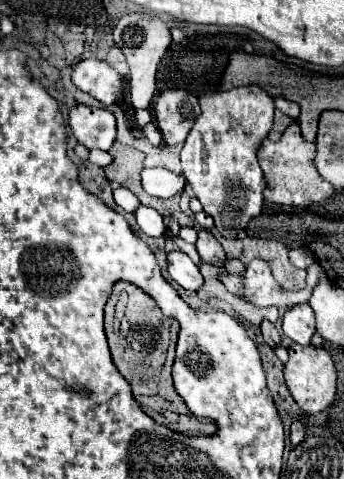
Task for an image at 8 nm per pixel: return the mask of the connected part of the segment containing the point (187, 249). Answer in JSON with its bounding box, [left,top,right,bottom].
[165,235,200,267]

